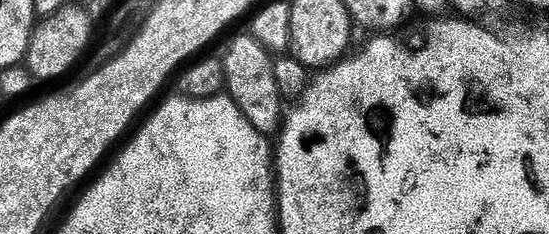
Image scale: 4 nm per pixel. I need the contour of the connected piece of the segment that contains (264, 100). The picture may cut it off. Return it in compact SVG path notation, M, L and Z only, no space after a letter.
M250 32L238 35L221 57L225 71L227 95L237 104L248 122L256 127L258 133L265 136L275 135L280 128L284 107L284 98L274 78L273 57L258 39Z

